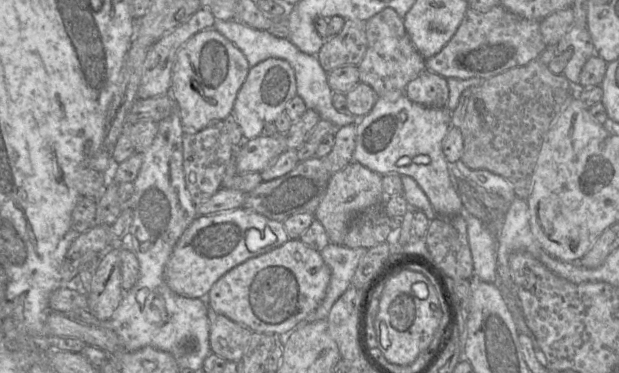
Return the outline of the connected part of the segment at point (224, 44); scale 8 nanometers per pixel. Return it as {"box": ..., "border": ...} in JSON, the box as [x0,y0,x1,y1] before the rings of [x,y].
{"box":[169,29,250,133],"border":[[[205,29],[192,36],[176,54],[169,92],[176,102],[183,132],[196,133],[231,115],[250,68],[244,54],[217,30]]]}

